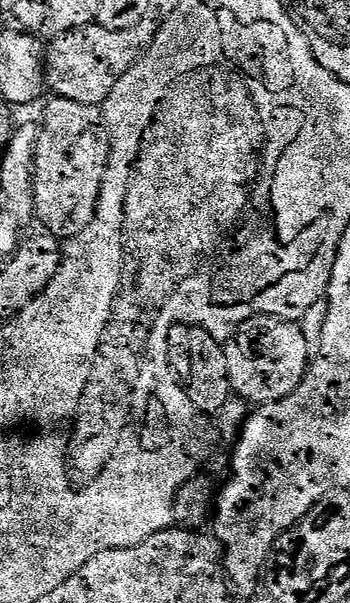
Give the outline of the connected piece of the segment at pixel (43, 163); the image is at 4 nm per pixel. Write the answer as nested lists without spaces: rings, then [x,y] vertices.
[[[59,98],[44,108],[44,125],[41,123],[36,138],[36,158],[32,193],[36,196],[35,219],[45,233],[57,238],[75,238],[90,226],[96,217],[96,207],[100,201],[100,191],[104,185],[104,175],[108,169],[110,155],[110,133],[104,113],[97,105],[70,102]]]

